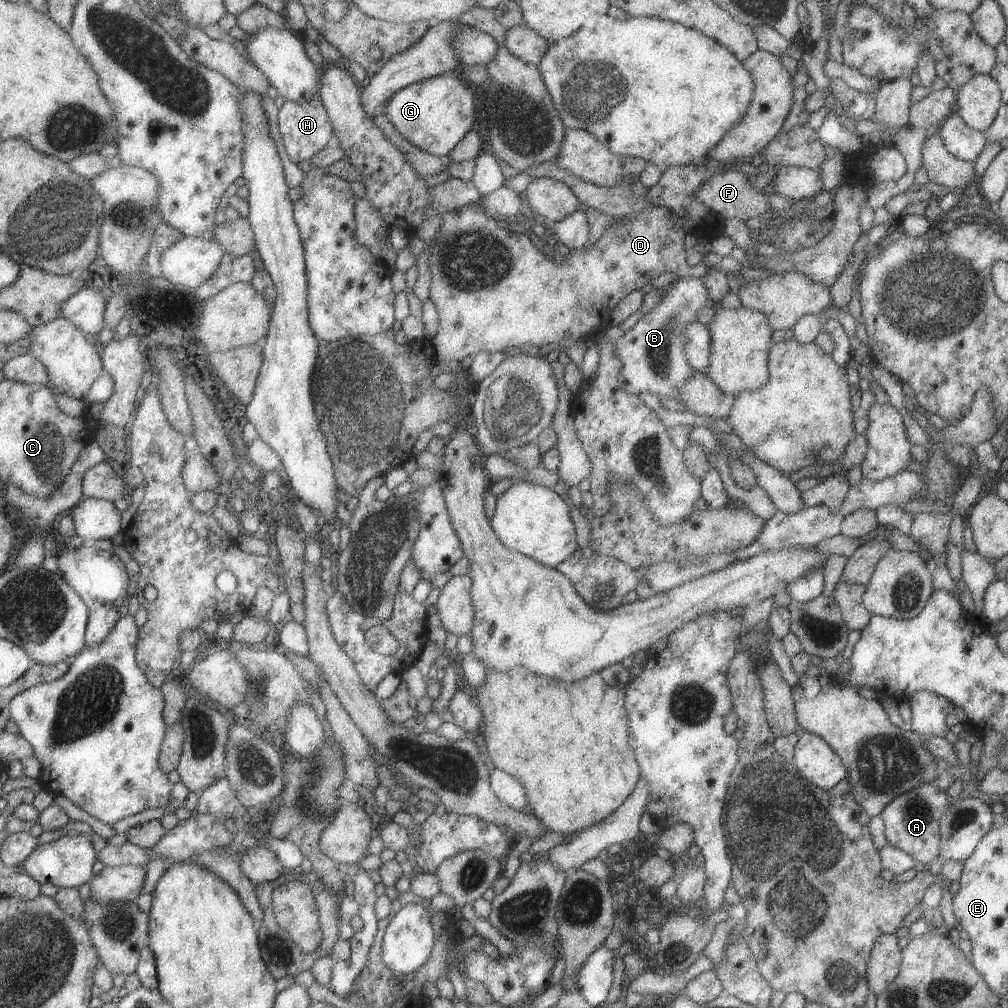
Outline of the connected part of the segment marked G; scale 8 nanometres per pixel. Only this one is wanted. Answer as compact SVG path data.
M443 73L394 92L381 107L389 122L413 146L436 157L447 157L473 122L471 87L457 73Z

